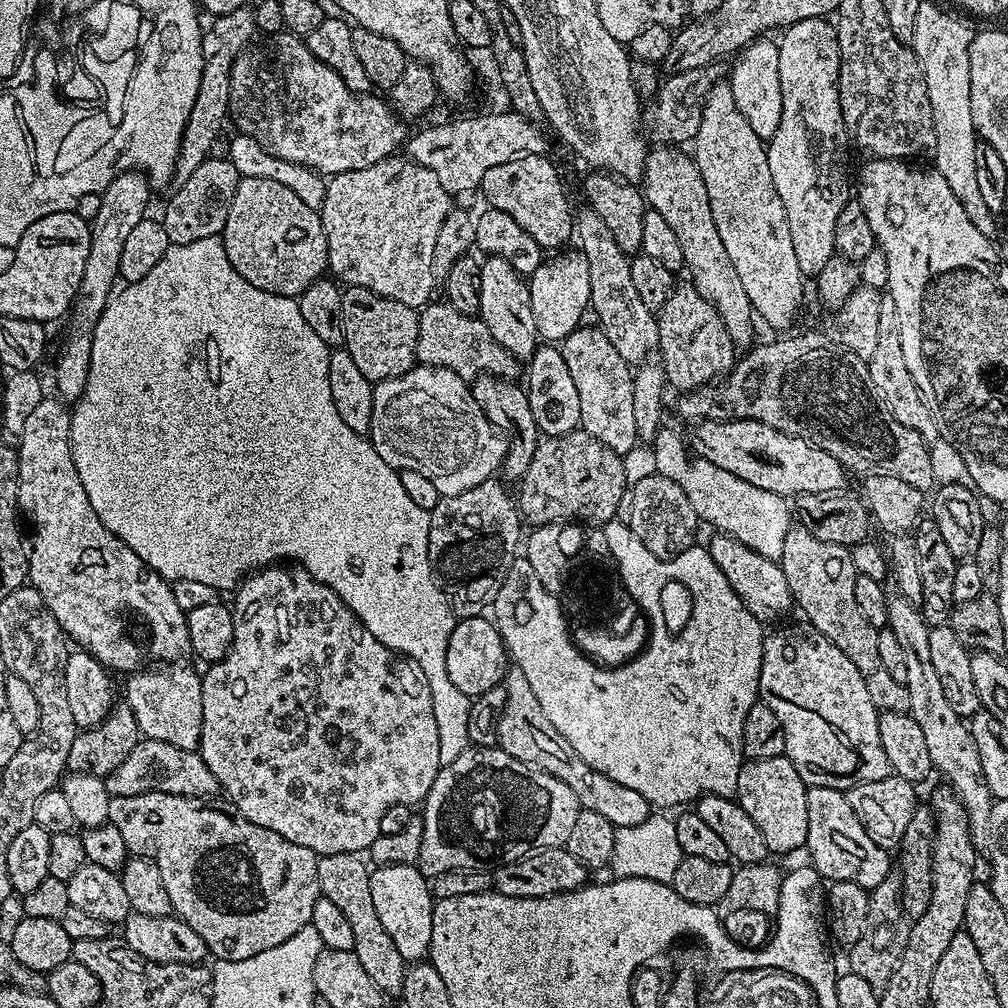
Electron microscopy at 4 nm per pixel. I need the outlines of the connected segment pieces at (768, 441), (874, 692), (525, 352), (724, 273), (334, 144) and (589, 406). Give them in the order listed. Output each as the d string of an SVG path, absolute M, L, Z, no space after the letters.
M698 420L691 428L692 433L687 433L686 444L699 459L714 462L718 470L730 470L730 474L742 478L742 482L750 482L750 486L759 486L762 490L770 490L785 498L799 498L808 492L839 492L845 487L846 469L838 462L838 458L834 458L834 454L826 454L826 450L774 426L766 426L757 420Z
M792 526L784 539L779 563L790 584L795 607L804 611L803 619L807 623L830 638L830 642L858 666L858 674L862 674L870 702L874 702L877 712L910 713L910 690L894 682L886 666L882 666L882 658L878 655L878 629L870 626L870 622L862 618L862 610L858 610L858 601L854 598L857 575L851 551L841 544L814 538L814 534L802 526Z
M497 256L487 257L480 265L482 282L480 283L480 319L486 322L486 330L505 350L521 362L527 362L538 346L538 335L531 310L529 281L521 276L510 262Z
M676 146L653 147L644 159L642 193L647 207L662 214L662 218L666 218L670 225L670 230L678 234L684 268L692 271L691 284L702 294L702 298L706 298L706 302L714 306L714 310L718 310L718 318L726 322L726 330L737 349L751 349L754 344L752 335L756 332L752 325L754 309L742 286L742 278L738 278L738 270L734 270L734 262L730 262L730 254L726 254L722 238L718 238L718 226L714 226L706 182L702 182L702 174L695 159Z
M287 30L253 42L234 62L230 78L230 120L237 124L243 135L254 138L258 146L274 158L298 162L315 172L331 178L343 172L366 170L374 162L382 162L397 151L410 135L410 128L403 124L401 113L387 99L379 100L376 94L352 92L346 82L326 62L310 54L307 43Z
M579 326L565 337L559 345L560 353L566 358L566 370L574 377L578 386L578 402L582 405L580 428L590 433L602 446L610 446L619 456L638 447L636 419L634 418L633 369L614 350L610 338L606 338L603 328Z

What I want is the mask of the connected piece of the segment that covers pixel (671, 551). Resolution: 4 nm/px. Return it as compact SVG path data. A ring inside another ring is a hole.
M652 475L632 486L630 493L633 505L628 527L638 538L638 542L642 542L646 550L650 550L650 554L654 554L660 560L668 560L671 556L682 554L697 543L698 519L694 507L690 506L685 491L678 486L678 483L666 477Z

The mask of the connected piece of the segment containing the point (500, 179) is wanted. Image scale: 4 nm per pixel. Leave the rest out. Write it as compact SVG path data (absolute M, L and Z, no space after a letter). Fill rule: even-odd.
M547 155L519 156L502 166L490 166L482 178L479 191L484 192L487 207L502 210L510 214L542 250L560 250L574 236L574 208L568 205L568 196L564 193L564 184L560 181L560 172L548 161Z

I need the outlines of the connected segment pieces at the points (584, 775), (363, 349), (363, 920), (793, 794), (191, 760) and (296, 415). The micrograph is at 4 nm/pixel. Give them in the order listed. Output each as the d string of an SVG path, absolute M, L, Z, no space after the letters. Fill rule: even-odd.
M509 667L504 675L503 686L506 690L505 708L495 723L496 739L498 747L510 758L518 758L518 762L526 762L530 766L540 768L546 774L566 782L570 790L574 790L574 798L578 798L581 808L595 810L607 818L615 828L626 826L640 826L646 822L646 818L653 815L653 805L638 794L638 790L630 790L630 786L622 786L622 782L614 782L614 778L606 778L594 766L586 766L578 754L574 754L574 746L554 730L550 718L542 711L542 706L530 687L530 681L526 674L518 667Z
M345 287L342 291L342 318L344 319L344 343L350 358L358 365L358 370L366 374L366 378L373 382L389 380L401 376L417 367L416 347L420 333L420 313L417 309L406 306L402 302L394 302L394 298L386 298L374 294L365 288Z
M355 852L326 854L318 859L320 894L330 898L330 902L334 902L334 906L338 906L338 910L342 910L342 915L350 922L354 933L352 952L358 958L358 962L362 962L366 974L370 974L374 986L378 986L380 992L399 993L404 987L406 962L402 954L398 954L398 946L394 946L394 938L386 934L378 918L378 910L374 907L374 898L370 894L371 877L369 865Z
M787 756L762 758L761 760L745 760L738 770L738 786L735 800L742 810L750 814L754 826L762 830L762 838L766 838L769 853L796 852L808 843L808 819L806 818L806 798L808 785L798 778L798 770L789 762Z
M147 738L140 739L138 746L130 750L126 762L122 762L118 770L103 777L103 781L111 797L165 792L175 796L212 798L212 795L217 795L218 792L214 774L210 774L210 766L206 766L199 751L182 750L178 746L170 746L170 742L158 742Z
M220 236L173 244L166 254L162 254L158 266L146 274L146 278L138 278L138 282L133 284L124 284L109 299L96 320L92 331L86 390L82 390L79 400L71 409L72 425L68 441L72 443L74 470L78 470L78 478L82 478L82 486L86 490L86 498L90 498L90 506L94 506L94 514L102 518L102 526L106 526L110 534L122 538L122 542L126 542L126 546L130 546L130 550L134 550L134 554L138 554L138 558L142 558L142 562L146 562L146 566L153 568L163 580L202 582L218 590L235 589L245 577L259 569L277 562L295 562L318 582L330 586L330 590L334 590L334 594L346 602L348 609L364 623L370 634L374 634L374 638L378 638L378 642L422 666L434 698L440 763L446 765L454 762L454 758L458 758L458 754L469 747L468 719L473 701L462 694L454 682L450 682L450 674L446 670L446 646L457 617L432 571L428 557L429 509L416 505L407 496L400 481L400 472L382 462L382 454L374 450L371 439L359 436L350 430L350 426L346 426L346 422L342 422L334 406L334 397L330 394L329 351L328 344L322 342L314 330L310 330L306 318L302 318L299 303L293 297L258 290L258 286L250 286L250 282L246 282L246 278L242 278L242 274L230 266L230 258L226 258Z

